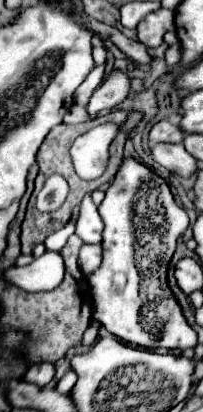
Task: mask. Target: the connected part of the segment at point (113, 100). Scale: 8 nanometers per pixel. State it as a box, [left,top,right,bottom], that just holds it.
[87,69,131,117]

